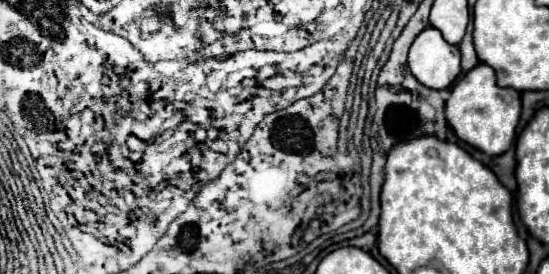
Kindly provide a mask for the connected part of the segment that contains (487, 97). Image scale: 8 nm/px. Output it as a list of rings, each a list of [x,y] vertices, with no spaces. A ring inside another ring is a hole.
[[[480,63],[464,73],[464,77],[450,89],[450,99],[446,101],[446,119],[464,143],[488,155],[502,155],[512,147],[516,137],[516,125],[520,119],[520,93],[516,89],[498,87],[494,69],[486,63]]]

